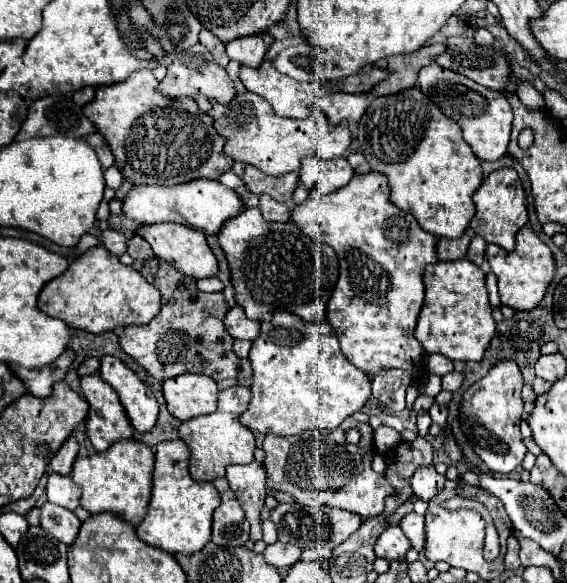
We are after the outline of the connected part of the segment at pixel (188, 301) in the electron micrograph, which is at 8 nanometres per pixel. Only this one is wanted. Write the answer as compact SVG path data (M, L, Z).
M151 257L151 259L135 259L133 267L161 293L161 313L147 325L131 325L125 327L123 333L119 335L119 345L121 349L131 355L143 369L147 369L155 379L165 381L183 373L201 373L201 375L209 375L215 381L223 381L223 379L247 379L251 377L251 361L249 359L241 359L233 353L231 345L233 339L227 335L225 325L223 325L223 317L227 313L227 305L225 305L225 297L223 293L203 293L197 289L195 279L179 273L171 263L159 259L159 257Z

